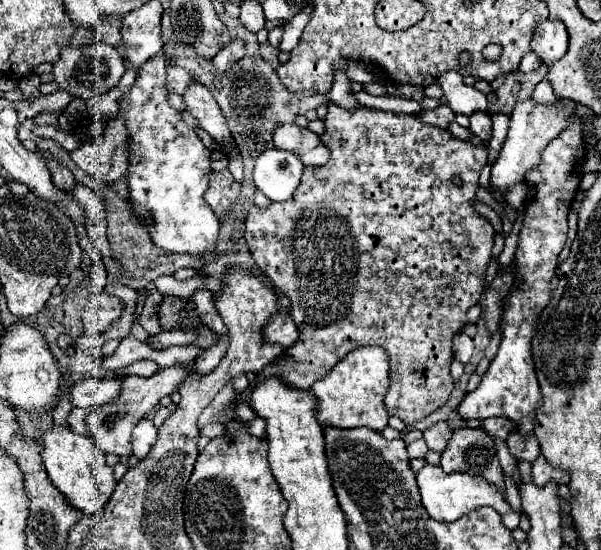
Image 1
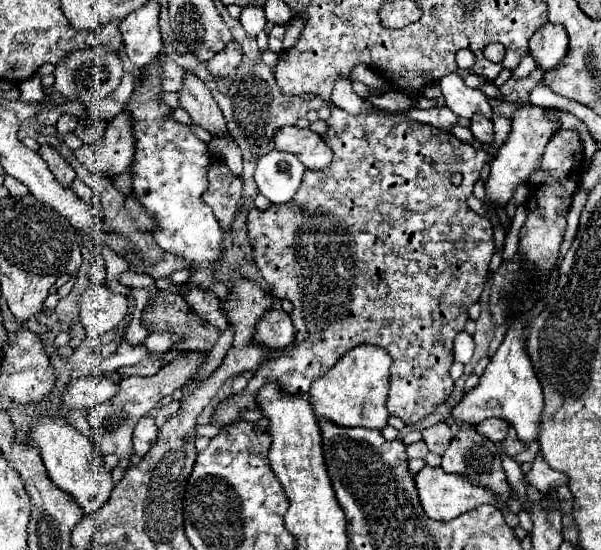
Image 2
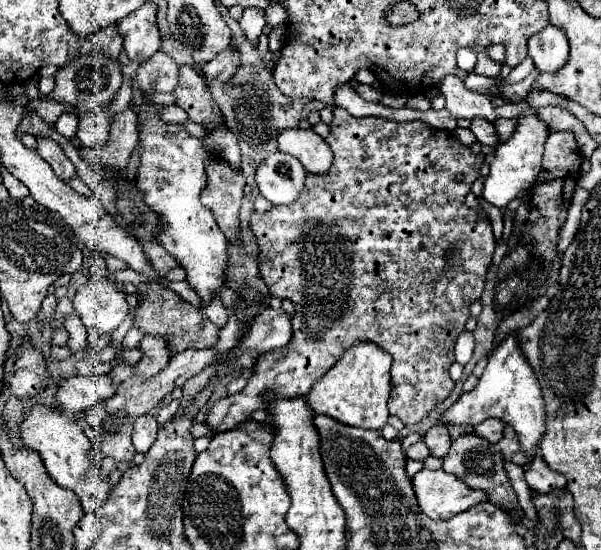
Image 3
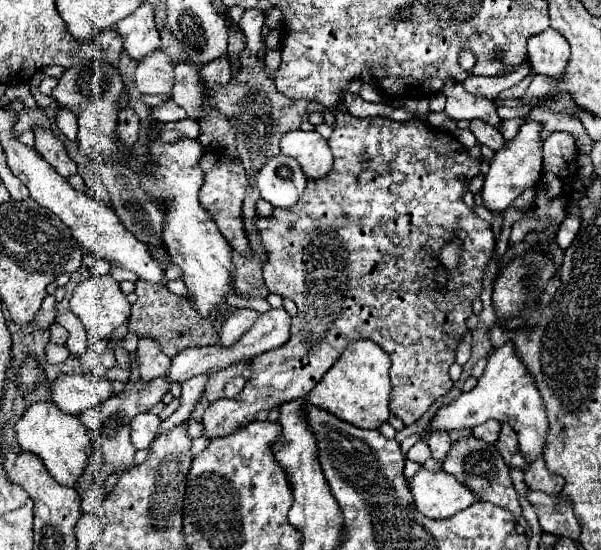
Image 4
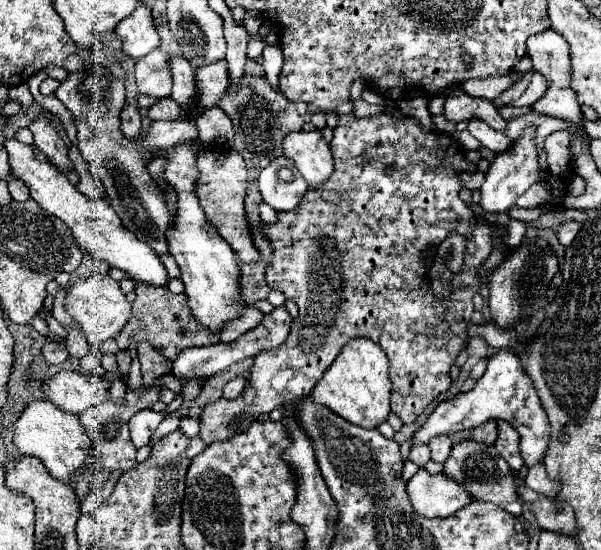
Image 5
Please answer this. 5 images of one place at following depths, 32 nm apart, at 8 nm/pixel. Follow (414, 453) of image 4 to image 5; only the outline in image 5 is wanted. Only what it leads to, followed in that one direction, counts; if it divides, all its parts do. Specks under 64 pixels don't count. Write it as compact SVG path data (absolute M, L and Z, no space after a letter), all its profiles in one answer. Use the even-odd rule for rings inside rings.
M418 444L418 446L414 446L414 448L410 450L410 454L408 454L408 460L412 460L414 464L418 464L420 468L424 468L426 462L430 460L430 448L428 448L426 444Z

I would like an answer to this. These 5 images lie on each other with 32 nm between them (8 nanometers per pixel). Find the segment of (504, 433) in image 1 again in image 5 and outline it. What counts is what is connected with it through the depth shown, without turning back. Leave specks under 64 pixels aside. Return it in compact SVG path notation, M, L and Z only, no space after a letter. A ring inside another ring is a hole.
M488 420L486 424L472 430L472 438L478 442L484 442L484 444L494 444L496 436L498 436L498 426L494 420Z

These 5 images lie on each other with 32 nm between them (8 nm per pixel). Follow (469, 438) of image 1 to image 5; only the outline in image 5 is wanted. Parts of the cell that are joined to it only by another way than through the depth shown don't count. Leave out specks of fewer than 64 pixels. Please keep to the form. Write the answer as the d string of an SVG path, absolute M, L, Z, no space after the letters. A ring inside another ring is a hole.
M462 440L460 444L456 444L452 448L450 458L444 462L444 472L446 472L446 476L452 476L458 484L464 484L464 488L468 488L468 492L472 494L474 500L492 502L492 504L516 514L516 518L522 516L522 506L518 502L512 470L508 468L506 460L496 452L494 446L488 446L488 444L482 444L476 440Z

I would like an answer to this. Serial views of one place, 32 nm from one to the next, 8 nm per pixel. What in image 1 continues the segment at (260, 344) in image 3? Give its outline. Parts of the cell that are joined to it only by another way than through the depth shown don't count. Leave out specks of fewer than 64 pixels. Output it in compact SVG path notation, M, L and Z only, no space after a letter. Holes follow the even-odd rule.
M278 312L276 316L272 316L272 320L264 326L264 338L272 340L272 342L280 342L286 346L292 346L298 342L300 332L296 328L296 324L292 322L292 318L284 312Z

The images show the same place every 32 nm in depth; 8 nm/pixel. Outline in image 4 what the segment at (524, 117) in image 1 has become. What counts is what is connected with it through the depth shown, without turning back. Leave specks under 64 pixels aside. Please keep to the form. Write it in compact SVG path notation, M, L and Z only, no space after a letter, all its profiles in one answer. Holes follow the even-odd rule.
M526 118L520 126L516 138L506 142L490 162L490 172L486 174L484 188L482 188L482 200L488 210L506 210L512 200L516 200L524 190L532 188L542 172L542 124L536 120Z

